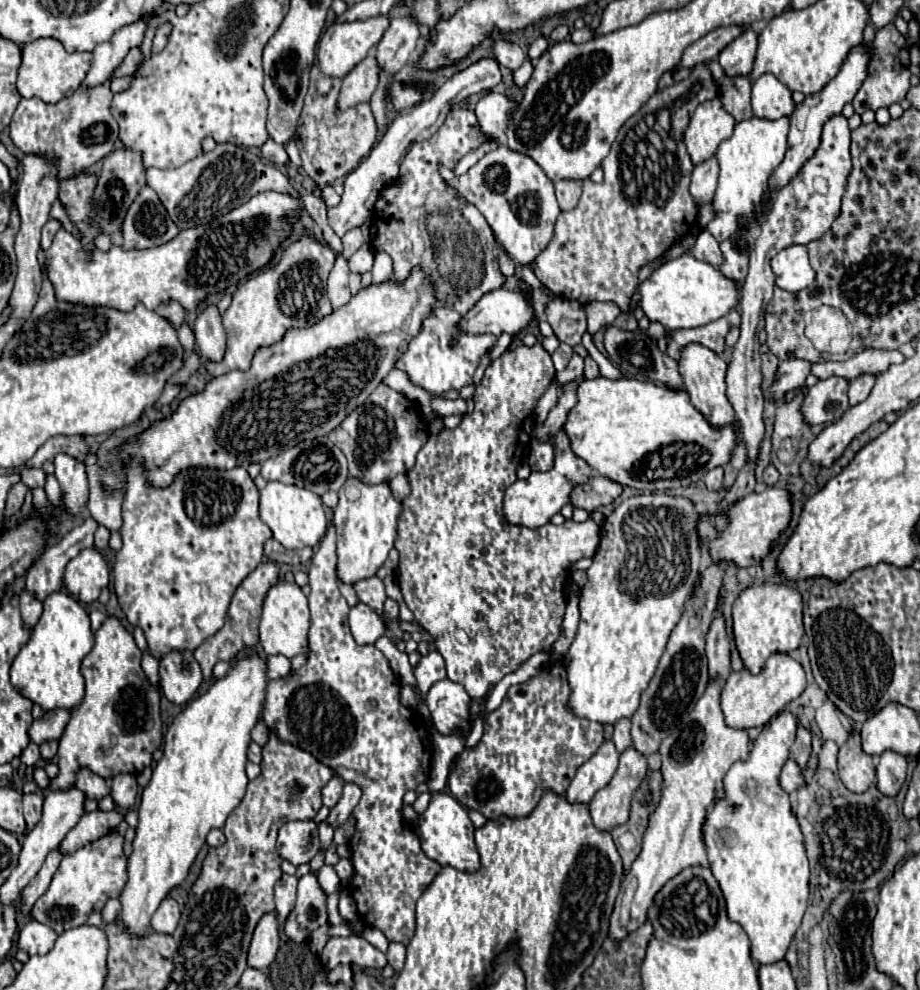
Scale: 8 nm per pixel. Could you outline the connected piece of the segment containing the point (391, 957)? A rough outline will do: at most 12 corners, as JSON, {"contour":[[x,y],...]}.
{"contour":[[390,943],[388,963],[400,971],[406,959],[406,947]]}

